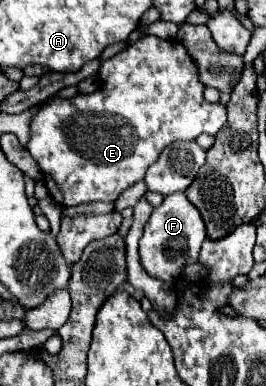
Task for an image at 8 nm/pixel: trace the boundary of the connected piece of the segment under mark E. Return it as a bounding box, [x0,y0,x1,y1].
[27,36,227,206]

